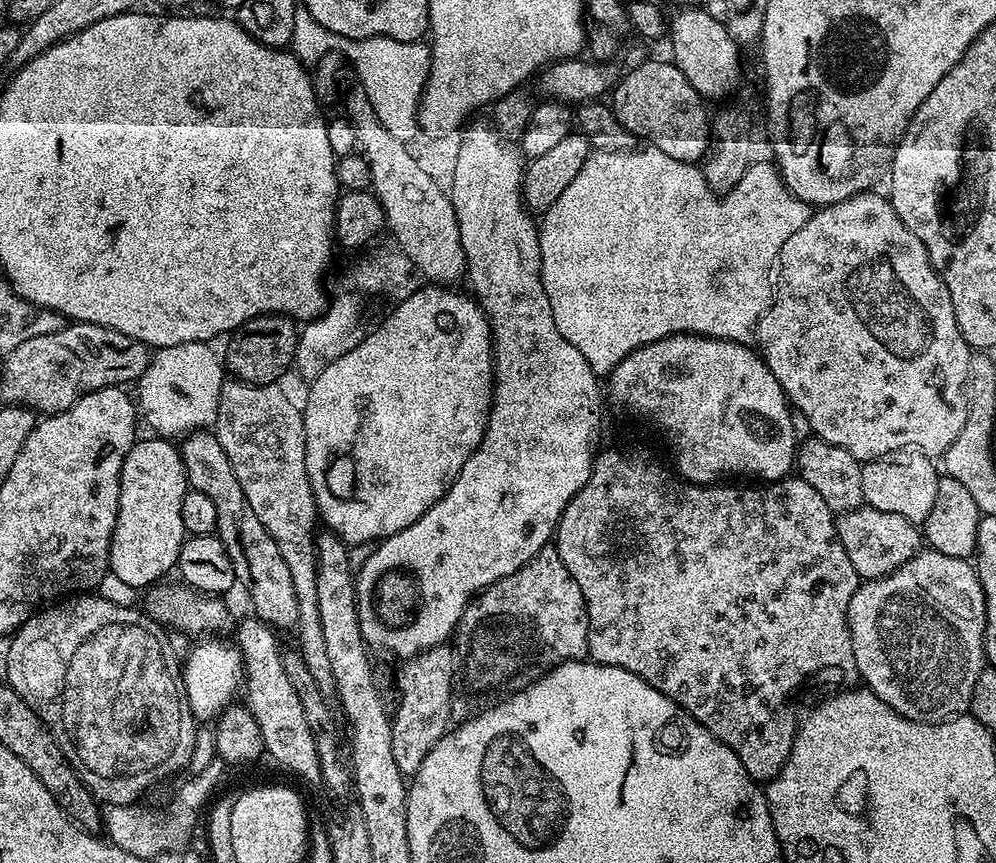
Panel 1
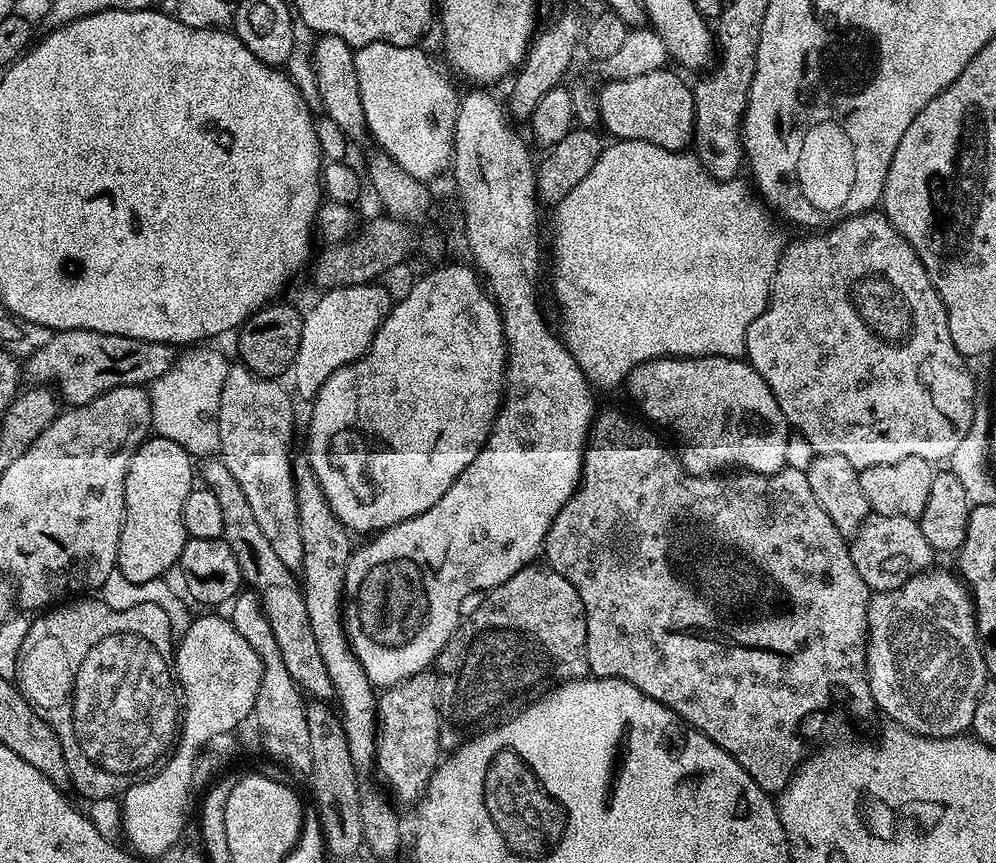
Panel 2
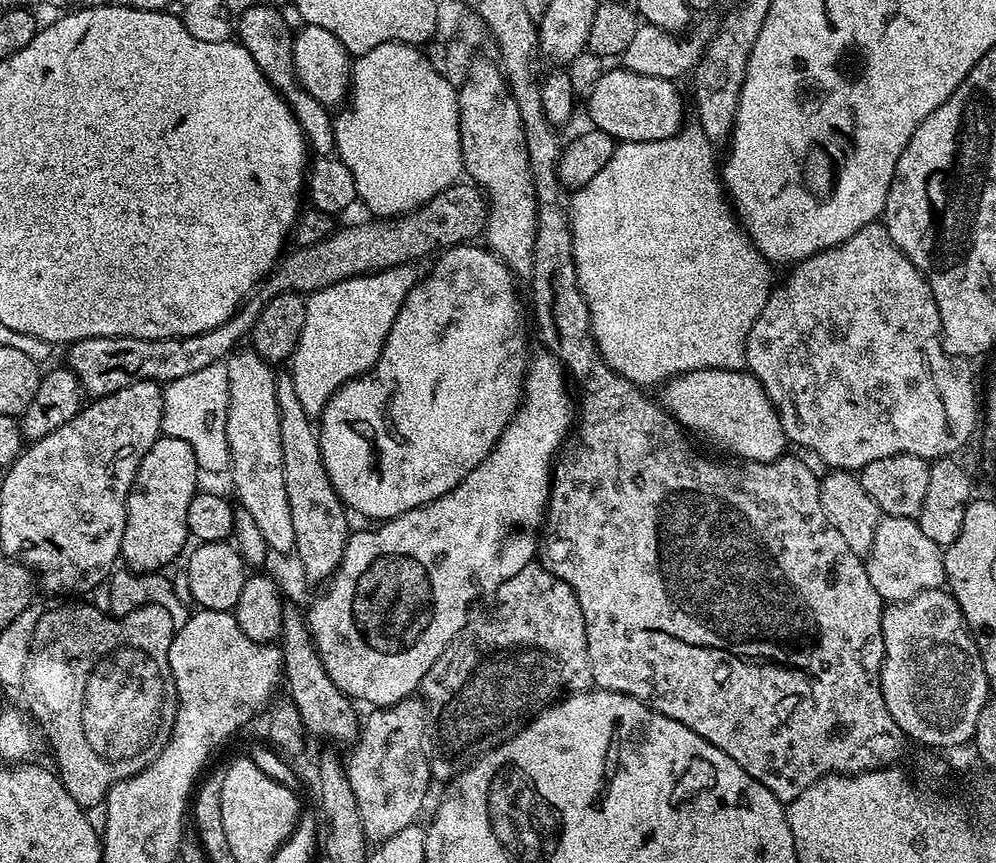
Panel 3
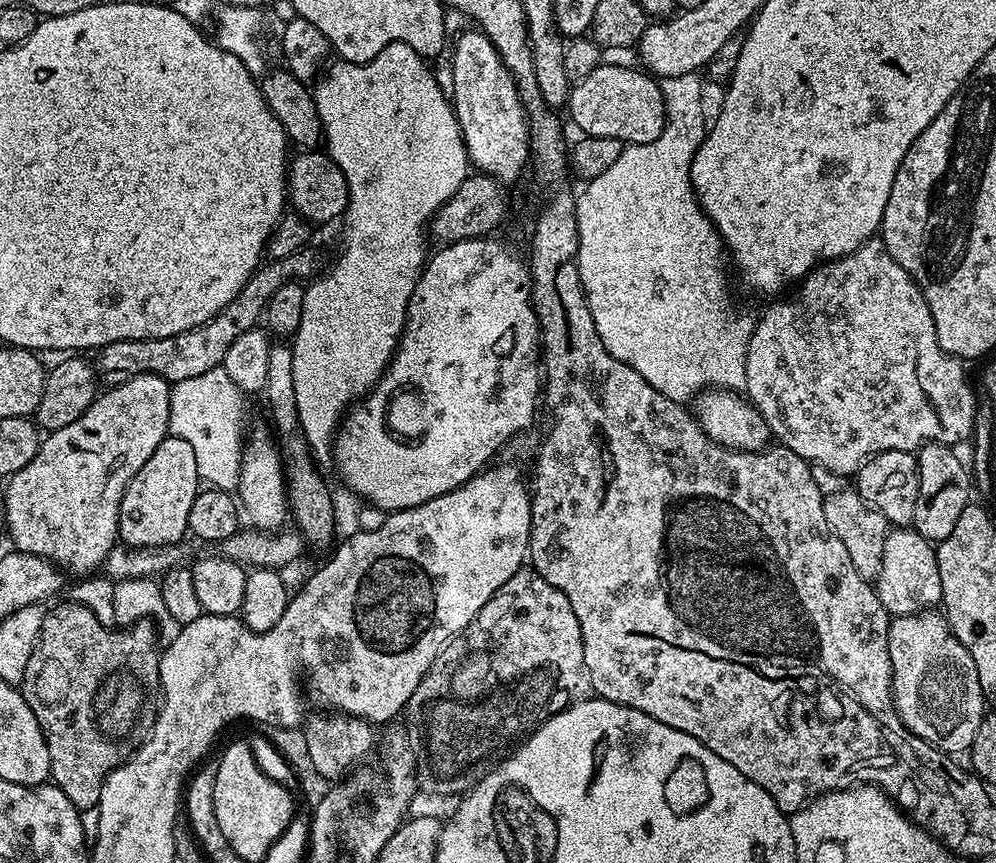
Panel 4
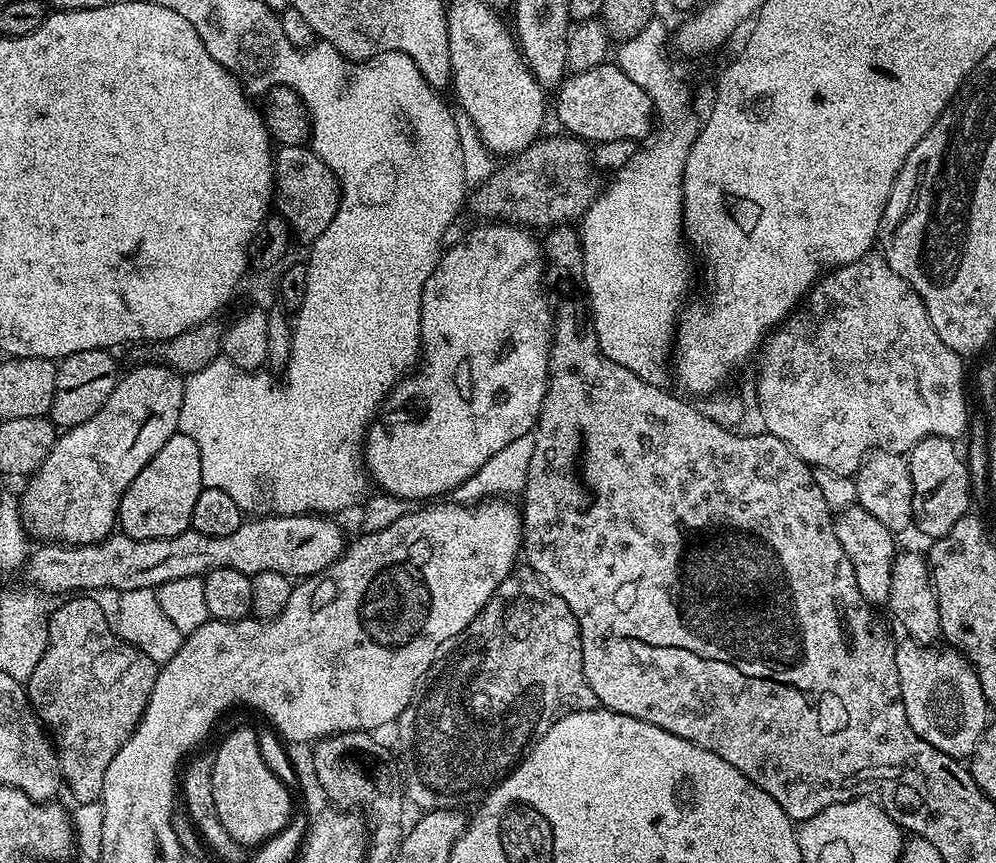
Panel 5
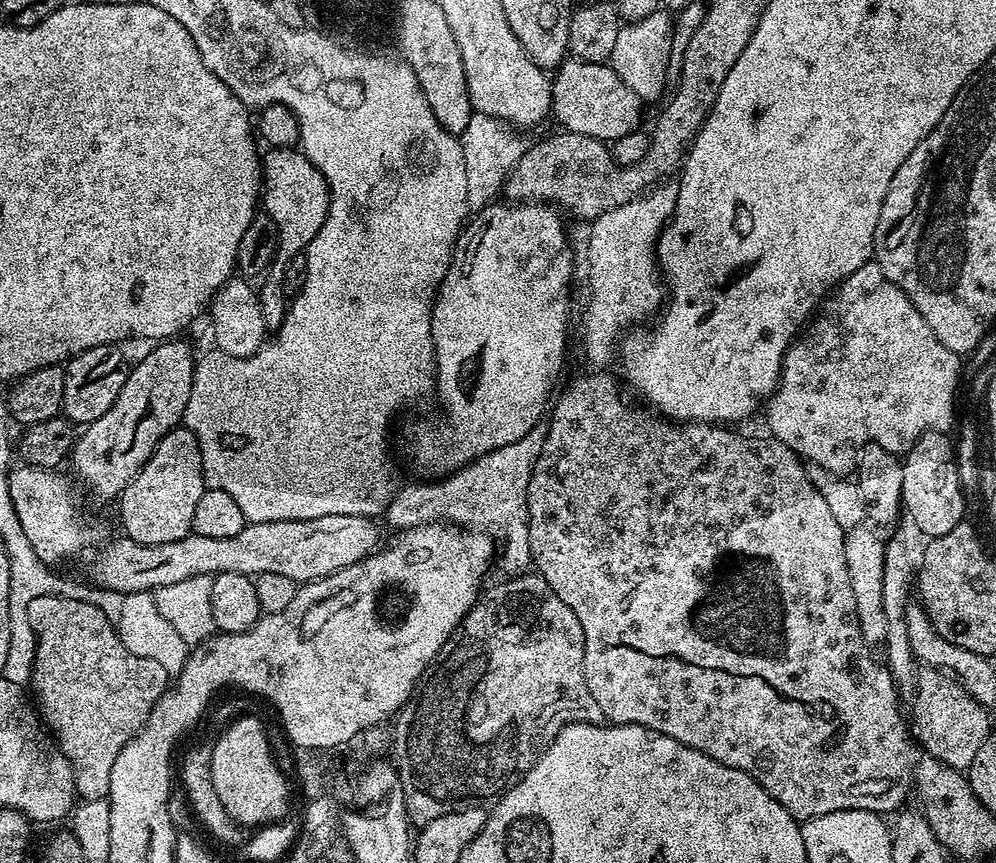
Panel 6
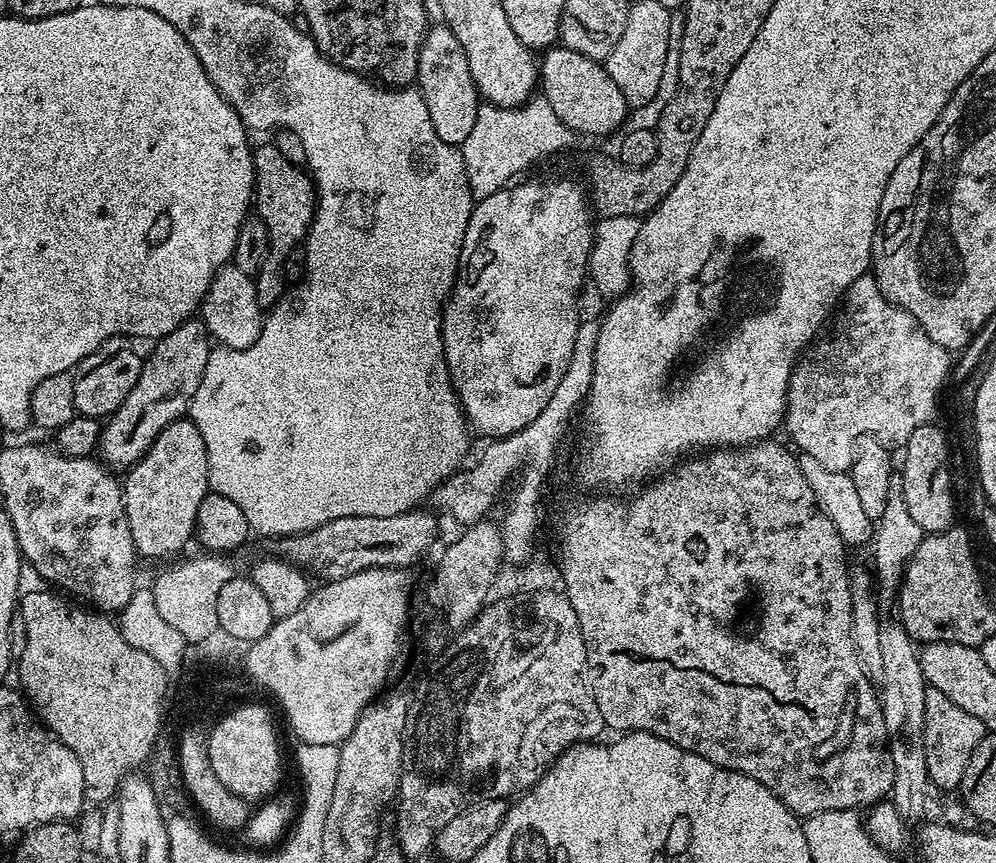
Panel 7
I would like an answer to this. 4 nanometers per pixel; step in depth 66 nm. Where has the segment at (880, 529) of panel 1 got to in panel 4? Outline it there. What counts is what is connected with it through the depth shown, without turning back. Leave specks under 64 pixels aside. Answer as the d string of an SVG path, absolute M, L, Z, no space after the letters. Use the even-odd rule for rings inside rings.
M911 526L893 527L888 533L886 544L882 546L882 570L878 570L874 587L882 606L892 618L913 616L916 612L922 612L939 605L942 601L942 578L938 578L938 562L933 541L918 534Z

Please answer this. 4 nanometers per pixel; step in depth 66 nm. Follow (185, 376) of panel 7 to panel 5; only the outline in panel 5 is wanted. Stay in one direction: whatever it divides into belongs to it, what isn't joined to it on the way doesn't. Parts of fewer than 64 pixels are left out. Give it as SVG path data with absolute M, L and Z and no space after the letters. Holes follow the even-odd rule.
M159 362L147 363L142 365L141 368L134 369L133 372L126 373L125 376L123 373L122 378L117 379L114 394L110 394L110 398L106 398L102 410L98 410L98 414L94 414L94 418L90 418L90 422L82 422L82 426L74 426L67 429L63 434L57 435L54 450L50 450L46 462L42 462L40 469L27 477L25 484L28 485L25 486L24 493L19 493L18 499L20 502L20 517L27 522L26 528L33 537L41 536L41 541L44 542L63 542L65 545L75 546L77 544L99 544L107 536L113 535L120 515L120 500L126 494L130 482L134 482L134 478L138 478L138 474L146 466L146 462L150 462L150 458L154 458L154 454L158 454L158 450L162 450L162 446L166 446L168 439L176 435L180 427L185 377Z

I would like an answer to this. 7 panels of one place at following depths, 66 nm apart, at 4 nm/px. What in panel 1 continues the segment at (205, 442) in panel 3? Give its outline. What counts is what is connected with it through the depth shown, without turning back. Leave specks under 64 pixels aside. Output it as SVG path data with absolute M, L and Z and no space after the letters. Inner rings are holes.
M199 340L162 348L151 353L146 370L138 381L140 389L134 392L134 396L138 401L139 419L143 423L145 420L156 431L153 433L157 437L180 438L193 430L208 430L215 425L220 392L226 383L226 369L222 363L221 353L215 352L212 347L211 343Z

